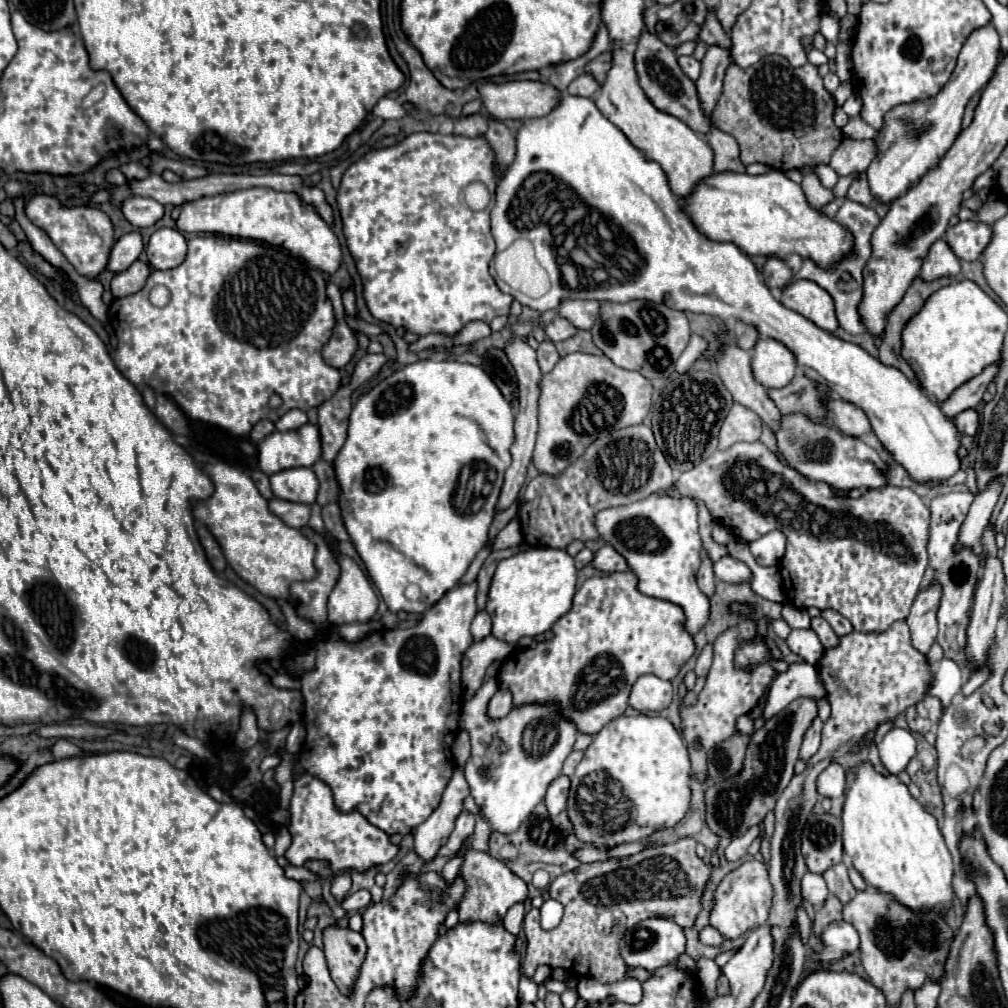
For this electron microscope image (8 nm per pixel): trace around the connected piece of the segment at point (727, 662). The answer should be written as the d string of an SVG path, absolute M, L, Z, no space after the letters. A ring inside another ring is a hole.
M740 620L736 626L728 628L726 632L722 632L716 640L714 640L714 662L712 668L706 676L706 684L702 688L702 692L698 694L698 702L694 706L682 706L680 708L680 730L682 730L682 738L688 746L690 752L690 760L692 760L692 776L698 782L706 782L708 780L708 770L706 770L706 752L710 748L714 748L716 744L720 744L722 740L738 734L736 730L736 720L742 714L748 714L766 694L766 688L770 686L770 682L774 680L776 672L770 666L770 662L762 662L762 664L754 664L748 668L738 668L734 662L734 654L738 650L740 644L746 642L754 642L758 634L758 626L754 620ZM700 738L702 742L702 752L694 750L694 740Z

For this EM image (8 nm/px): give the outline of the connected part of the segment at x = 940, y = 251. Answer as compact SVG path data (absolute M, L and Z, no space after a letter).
M944 240L934 242L928 256L922 262L920 278L926 282L932 282L942 276L954 278L956 274L960 274L960 260L956 258L956 254L948 248L948 244Z

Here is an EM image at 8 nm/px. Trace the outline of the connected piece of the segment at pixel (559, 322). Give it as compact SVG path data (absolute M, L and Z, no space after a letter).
M554 316L554 320L544 326L544 332L552 342L560 342L560 340L566 340L566 338L574 336L578 330L566 318Z

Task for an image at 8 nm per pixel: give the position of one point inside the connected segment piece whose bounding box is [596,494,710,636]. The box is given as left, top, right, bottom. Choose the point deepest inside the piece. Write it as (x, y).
(658, 536)

